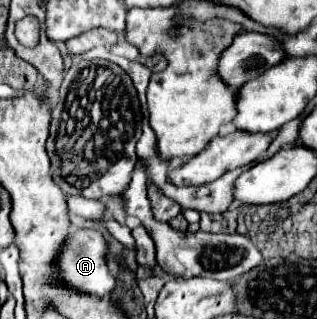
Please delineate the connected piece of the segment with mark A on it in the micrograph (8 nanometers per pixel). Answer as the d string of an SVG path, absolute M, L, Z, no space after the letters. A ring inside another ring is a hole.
M72 229L72 235L60 257L60 267L62 267L62 275L68 279L70 287L86 291L88 295L108 297L112 293L112 289L116 287L116 281L108 273L108 267L106 267L106 241L94 229Z

